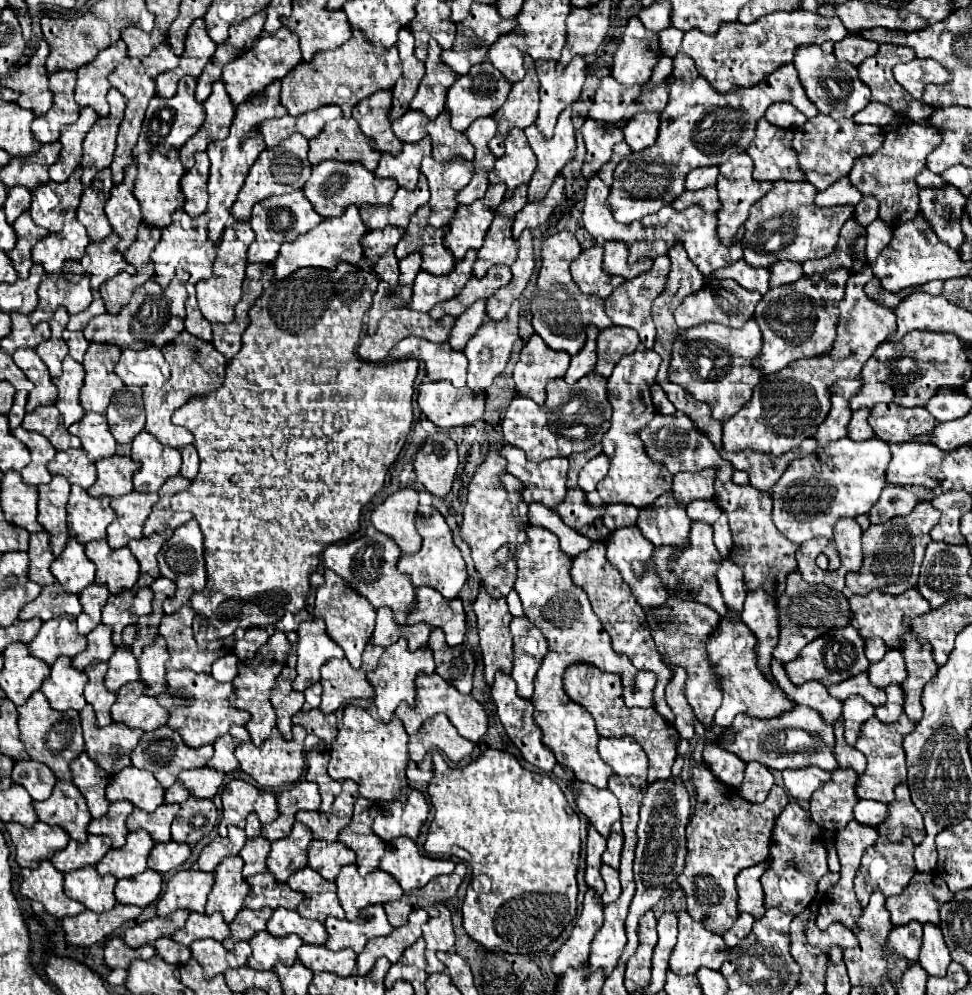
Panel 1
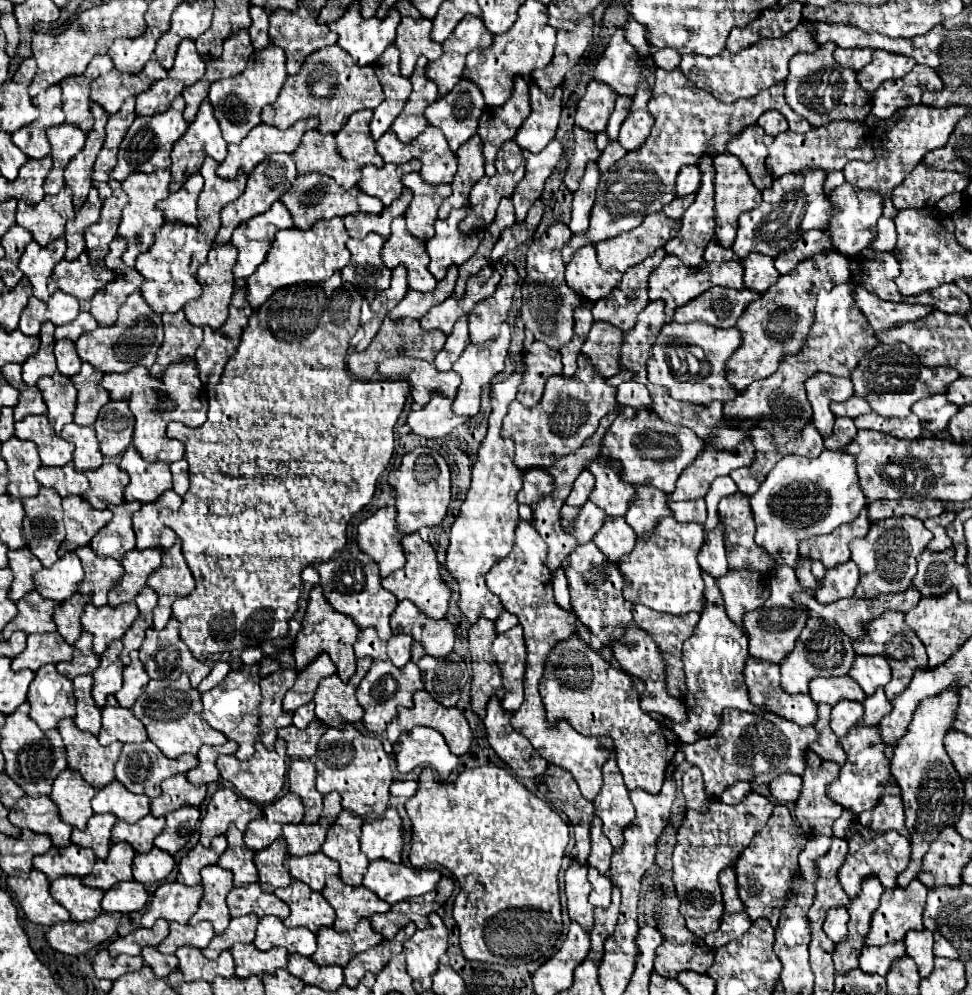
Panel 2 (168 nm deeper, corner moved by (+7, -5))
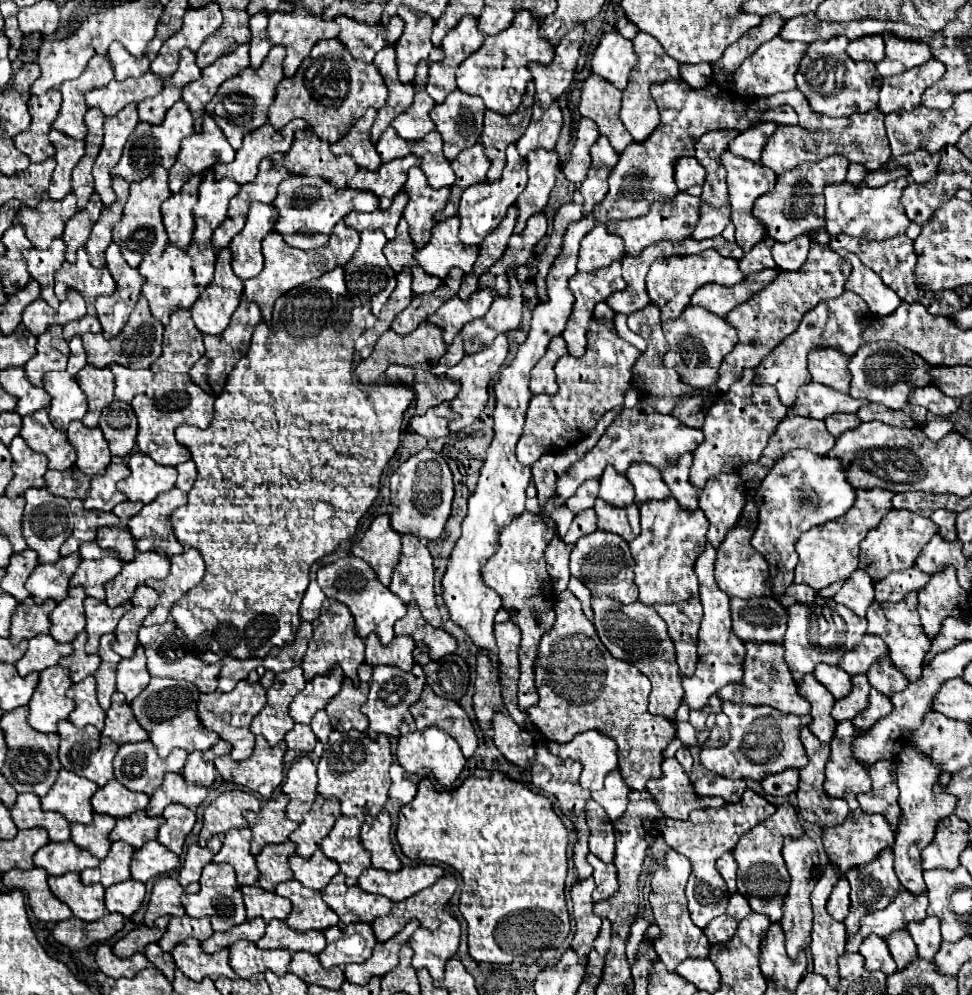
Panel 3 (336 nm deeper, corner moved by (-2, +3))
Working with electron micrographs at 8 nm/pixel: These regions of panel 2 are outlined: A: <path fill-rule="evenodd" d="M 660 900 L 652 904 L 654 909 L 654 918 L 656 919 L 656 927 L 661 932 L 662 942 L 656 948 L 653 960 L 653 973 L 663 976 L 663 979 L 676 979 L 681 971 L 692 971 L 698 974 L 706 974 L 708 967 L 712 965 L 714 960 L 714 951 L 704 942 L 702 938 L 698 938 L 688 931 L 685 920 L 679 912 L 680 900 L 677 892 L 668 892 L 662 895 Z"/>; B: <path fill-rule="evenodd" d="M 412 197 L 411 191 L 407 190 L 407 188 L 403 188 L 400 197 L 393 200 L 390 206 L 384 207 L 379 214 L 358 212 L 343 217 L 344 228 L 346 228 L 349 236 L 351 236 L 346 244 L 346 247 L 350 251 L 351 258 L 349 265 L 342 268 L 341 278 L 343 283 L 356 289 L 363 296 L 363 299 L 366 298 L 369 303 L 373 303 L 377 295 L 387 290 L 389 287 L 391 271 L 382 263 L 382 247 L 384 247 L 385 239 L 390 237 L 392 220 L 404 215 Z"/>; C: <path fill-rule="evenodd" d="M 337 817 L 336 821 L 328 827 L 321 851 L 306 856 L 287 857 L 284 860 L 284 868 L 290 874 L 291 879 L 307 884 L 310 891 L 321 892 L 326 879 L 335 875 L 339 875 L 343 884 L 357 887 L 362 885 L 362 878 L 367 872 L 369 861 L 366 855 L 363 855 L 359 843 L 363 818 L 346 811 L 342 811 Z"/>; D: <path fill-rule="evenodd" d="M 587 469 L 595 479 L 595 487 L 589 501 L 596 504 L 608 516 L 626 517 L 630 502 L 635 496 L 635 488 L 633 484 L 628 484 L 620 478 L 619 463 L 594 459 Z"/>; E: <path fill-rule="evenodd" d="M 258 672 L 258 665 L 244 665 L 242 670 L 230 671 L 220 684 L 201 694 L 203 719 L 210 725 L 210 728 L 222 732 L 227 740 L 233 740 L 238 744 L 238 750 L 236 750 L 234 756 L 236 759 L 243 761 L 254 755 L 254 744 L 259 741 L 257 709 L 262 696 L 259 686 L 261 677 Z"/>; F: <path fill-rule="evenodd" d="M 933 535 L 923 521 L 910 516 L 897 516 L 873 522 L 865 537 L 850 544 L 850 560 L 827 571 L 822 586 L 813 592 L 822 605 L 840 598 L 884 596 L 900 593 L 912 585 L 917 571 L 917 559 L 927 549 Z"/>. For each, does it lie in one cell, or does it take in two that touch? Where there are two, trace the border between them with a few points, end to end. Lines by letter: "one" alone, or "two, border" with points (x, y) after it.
A: one
B: two, border (351, 238), (361, 238), (371, 232), (377, 232), (385, 238)
C: two, border (320, 852), (330, 857), (338, 865), (339, 874)
D: one
E: one
F: two, border (851, 559), (858, 571), (858, 583), (855, 587), (854, 595)

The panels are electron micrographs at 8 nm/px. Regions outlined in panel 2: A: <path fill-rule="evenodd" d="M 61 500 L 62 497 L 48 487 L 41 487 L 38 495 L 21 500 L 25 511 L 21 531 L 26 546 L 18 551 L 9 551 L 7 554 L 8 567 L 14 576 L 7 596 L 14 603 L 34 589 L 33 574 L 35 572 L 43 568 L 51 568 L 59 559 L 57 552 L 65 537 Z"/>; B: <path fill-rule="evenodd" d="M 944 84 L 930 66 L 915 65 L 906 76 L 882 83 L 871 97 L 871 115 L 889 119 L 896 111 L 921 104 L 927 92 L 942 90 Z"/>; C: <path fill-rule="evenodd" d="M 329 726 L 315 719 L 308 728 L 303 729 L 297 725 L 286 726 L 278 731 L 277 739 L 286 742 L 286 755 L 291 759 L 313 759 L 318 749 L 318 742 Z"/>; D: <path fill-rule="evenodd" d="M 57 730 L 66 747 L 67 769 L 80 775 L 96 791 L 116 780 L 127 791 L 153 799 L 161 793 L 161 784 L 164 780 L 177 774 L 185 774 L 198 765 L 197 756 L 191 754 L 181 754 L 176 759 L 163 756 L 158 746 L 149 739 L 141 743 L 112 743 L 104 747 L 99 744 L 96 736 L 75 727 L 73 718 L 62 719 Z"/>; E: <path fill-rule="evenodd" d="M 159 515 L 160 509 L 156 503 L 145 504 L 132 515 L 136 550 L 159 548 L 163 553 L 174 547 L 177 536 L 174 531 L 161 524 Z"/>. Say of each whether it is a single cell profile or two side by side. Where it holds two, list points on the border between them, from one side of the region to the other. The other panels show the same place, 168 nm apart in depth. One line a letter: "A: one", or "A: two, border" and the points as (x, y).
A: two, border (25, 546), (35, 557), (43, 567)
B: one
C: one
D: two, border (123, 744), (114, 765), (115, 779)
E: one

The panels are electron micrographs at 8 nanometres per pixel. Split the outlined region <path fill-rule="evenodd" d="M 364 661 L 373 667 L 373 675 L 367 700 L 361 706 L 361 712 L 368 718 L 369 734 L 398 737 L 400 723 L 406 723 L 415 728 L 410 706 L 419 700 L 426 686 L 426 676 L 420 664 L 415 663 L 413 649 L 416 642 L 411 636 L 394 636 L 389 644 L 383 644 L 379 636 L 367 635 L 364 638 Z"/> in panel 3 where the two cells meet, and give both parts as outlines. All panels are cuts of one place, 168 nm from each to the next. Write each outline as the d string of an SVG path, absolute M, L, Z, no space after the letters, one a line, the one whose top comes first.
M372 633L364 638L364 647L364 661L371 667L383 664L409 672L416 664L413 656L416 642L411 636L395 635L393 641L386 645L379 640L379 636Z
M380 664L373 667L373 675L367 700L361 706L361 712L368 718L369 734L388 735L398 737L400 723L406 723L411 729L415 728L410 706L419 700L426 686L426 676L420 664L413 665L413 669L404 672L401 668L388 667Z

